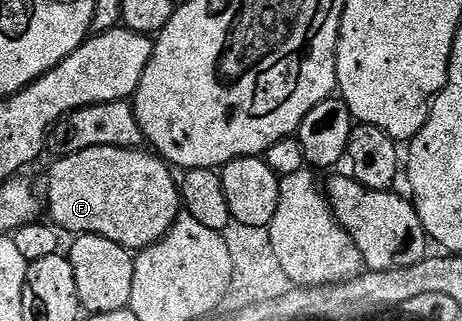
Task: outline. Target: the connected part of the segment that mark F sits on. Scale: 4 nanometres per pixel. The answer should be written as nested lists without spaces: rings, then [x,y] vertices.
[[[90,147],[74,155],[55,158],[48,173],[48,201],[46,197],[46,209],[52,212],[51,220],[65,234],[102,235],[133,251],[144,250],[162,240],[182,212],[180,186],[177,178],[172,178],[173,170],[159,156],[140,152],[144,151],[139,148]]]

